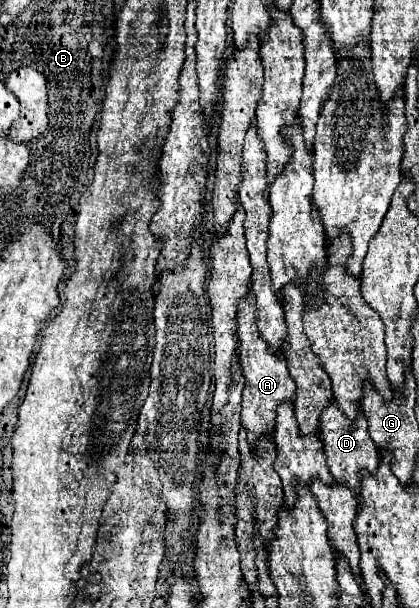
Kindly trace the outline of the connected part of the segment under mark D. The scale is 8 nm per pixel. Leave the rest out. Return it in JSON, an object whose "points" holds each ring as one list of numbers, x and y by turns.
{"points":[[332,401,328,403,328,407,324,409,324,413,320,415,320,437,324,441,324,451,328,457,328,467,330,473,334,475,334,481,340,485,348,485,356,497,360,497,358,487,360,487,360,471,362,469,370,469,376,471,378,465,378,447,374,445,370,433,368,433,368,421,364,417,364,413,356,415,356,419,348,419,340,409,338,403]]}

